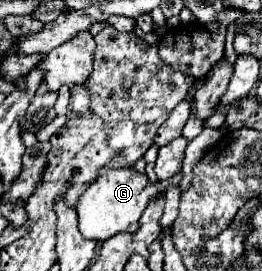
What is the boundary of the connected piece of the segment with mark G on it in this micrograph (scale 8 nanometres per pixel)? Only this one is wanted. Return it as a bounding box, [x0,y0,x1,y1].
[78,168,182,242]

